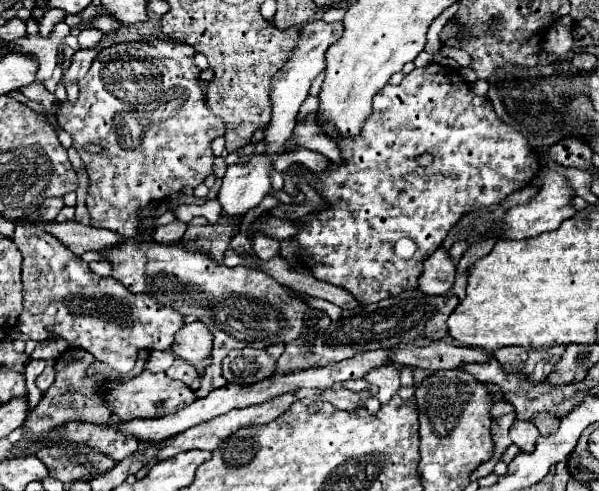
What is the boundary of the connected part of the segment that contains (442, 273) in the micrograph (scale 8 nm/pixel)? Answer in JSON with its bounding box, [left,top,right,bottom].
[420,247,454,295]

